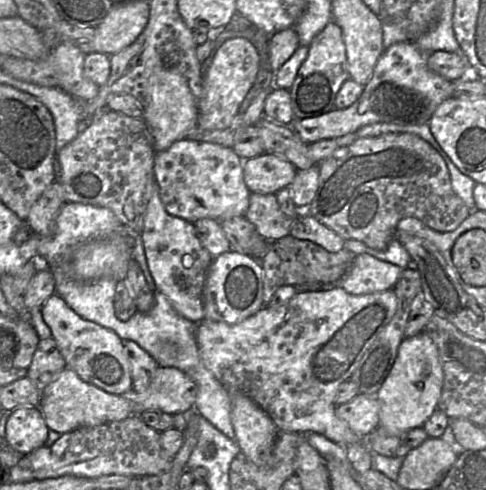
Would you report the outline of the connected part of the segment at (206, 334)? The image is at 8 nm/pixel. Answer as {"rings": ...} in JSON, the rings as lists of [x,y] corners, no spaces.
{"rings":[[[339,285],[331,286],[322,290],[300,290],[290,300],[278,307],[263,306],[258,312],[246,318],[240,323],[226,324],[224,322],[216,322],[204,318],[195,326],[195,339],[198,347],[199,356],[204,366],[213,373],[216,379],[224,386],[231,395],[232,393],[240,393],[253,400],[261,409],[263,409],[273,420],[278,431],[293,433],[309,433],[316,432],[324,435],[327,439],[348,446],[360,440],[359,435],[354,433],[346,422],[339,419],[336,415],[335,398],[340,384],[349,379],[354,372],[359,360],[365,351],[374,342],[377,336],[383,331],[392,319],[397,308],[397,300],[392,289],[380,293],[366,295],[351,295],[347,293]]]}

